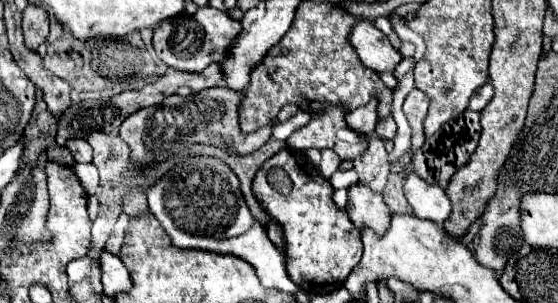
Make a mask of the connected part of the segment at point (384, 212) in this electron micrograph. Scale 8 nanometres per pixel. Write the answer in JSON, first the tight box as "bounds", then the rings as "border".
{"bounds":[347,183,391,237],"border":[[[357,183],[349,187],[347,213],[357,229],[369,227],[375,235],[383,237],[387,225],[391,223],[391,209],[383,201],[383,195],[373,193],[367,185]]]}

